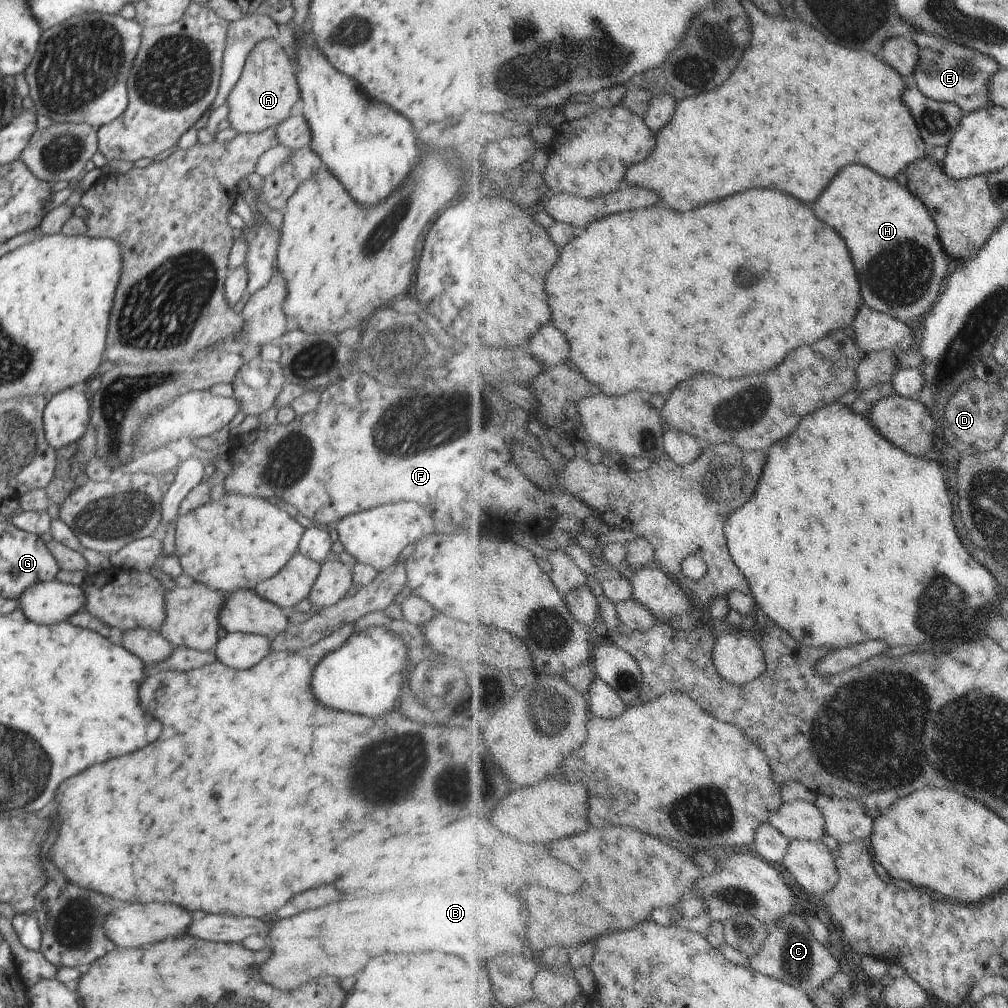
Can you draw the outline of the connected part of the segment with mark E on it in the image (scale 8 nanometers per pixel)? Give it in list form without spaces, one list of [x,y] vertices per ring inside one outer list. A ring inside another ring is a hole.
[[[914,30],[914,40],[919,48],[919,58],[912,81],[927,97],[957,104],[966,115],[994,106],[988,98],[988,82],[1000,70],[994,60],[970,48],[948,44],[944,38],[928,36],[926,32]]]

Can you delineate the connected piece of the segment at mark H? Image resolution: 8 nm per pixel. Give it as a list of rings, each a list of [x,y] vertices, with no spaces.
[[[854,164],[846,168],[846,172],[842,172],[826,190],[826,196],[822,196],[822,200],[816,204],[816,212],[822,216],[822,220],[834,224],[842,236],[846,236],[862,276],[865,302],[872,308],[913,324],[918,323],[938,302],[949,278],[950,258],[942,246],[937,223],[930,216],[929,208],[914,196],[909,186],[902,186],[897,179],[890,180],[864,164]]]

